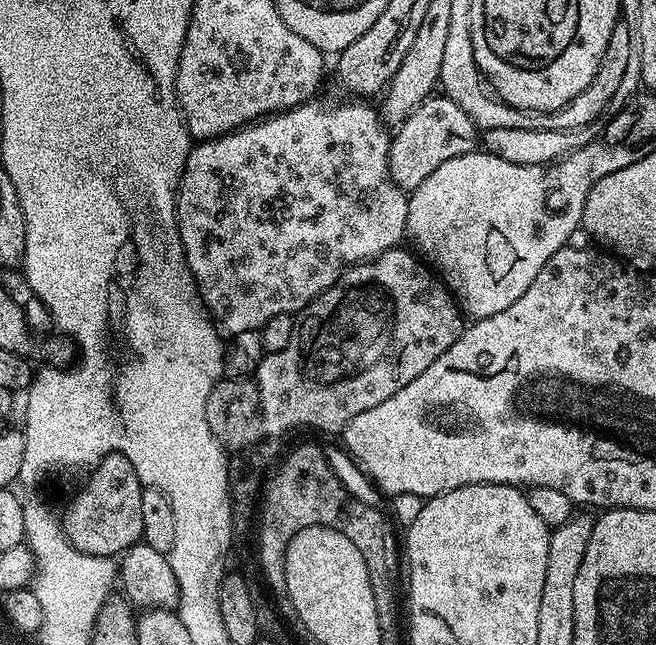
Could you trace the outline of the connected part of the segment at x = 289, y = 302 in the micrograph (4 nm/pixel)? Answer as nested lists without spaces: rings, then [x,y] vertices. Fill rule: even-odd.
[[[325,94],[317,95],[315,98],[307,100],[306,103],[288,108],[284,112],[273,112],[271,116],[265,116],[262,120],[255,120],[253,124],[246,124],[243,128],[235,128],[233,132],[227,132],[225,136],[216,136],[213,140],[201,140],[193,143],[192,149],[188,152],[184,173],[180,179],[180,188],[176,192],[176,221],[178,222],[178,230],[180,231],[182,246],[186,254],[186,262],[192,271],[192,277],[196,280],[196,288],[200,292],[200,299],[204,301],[204,306],[208,309],[208,314],[211,316],[213,324],[216,325],[216,331],[220,333],[221,337],[231,338],[238,334],[257,331],[263,328],[266,322],[270,322],[270,318],[274,318],[274,314],[286,314],[287,312],[293,314],[299,313],[314,297],[326,291],[347,268],[352,267],[354,264],[363,264],[366,260],[373,260],[376,256],[381,256],[386,250],[397,247],[397,245],[405,239],[408,231],[408,227],[406,226],[406,214],[408,213],[409,193],[403,192],[394,182],[394,178],[390,174],[388,151],[390,150],[392,141],[390,139],[389,125],[382,119],[381,113],[377,111],[377,109],[375,112],[375,110],[368,105],[371,103],[365,102],[363,99],[344,98],[348,100],[335,100],[332,96],[324,95]]]

